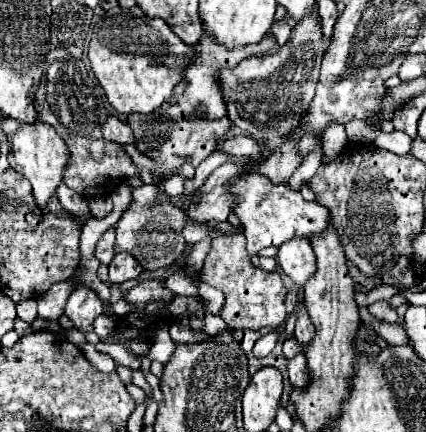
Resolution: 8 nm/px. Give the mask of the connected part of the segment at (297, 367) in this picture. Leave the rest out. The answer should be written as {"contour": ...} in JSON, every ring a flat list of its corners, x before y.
{"contour":[[304,352,296,354,296,358,292,358,288,362,288,378,290,378,292,386,298,388,298,390,304,390,310,384,310,370,306,366]]}

